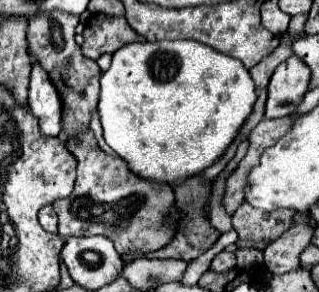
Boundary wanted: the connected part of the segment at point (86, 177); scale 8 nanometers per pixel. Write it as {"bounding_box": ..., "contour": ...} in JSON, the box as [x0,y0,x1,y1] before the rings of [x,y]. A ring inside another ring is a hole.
{"bounding_box":[53,129,175,255],"contour":[[[91,129],[83,131],[79,139],[67,139],[67,149],[75,155],[79,167],[73,193],[53,203],[53,209],[59,215],[61,237],[103,235],[115,243],[119,255],[157,251],[173,239],[175,229],[167,225],[167,217],[175,205],[171,185],[151,183],[131,173],[123,159],[109,155],[99,147]]]}

